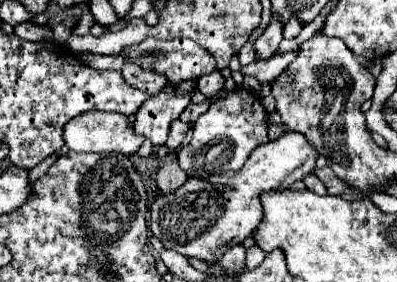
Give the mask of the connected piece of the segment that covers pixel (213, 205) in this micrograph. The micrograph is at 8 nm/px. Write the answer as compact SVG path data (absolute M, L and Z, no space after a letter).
M288 130L276 140L252 150L238 172L188 178L176 192L156 198L150 208L150 230L166 248L214 264L230 246L242 244L262 222L264 208L260 194L288 190L296 180L302 180L316 168L316 160L318 152L306 136L302 132Z

